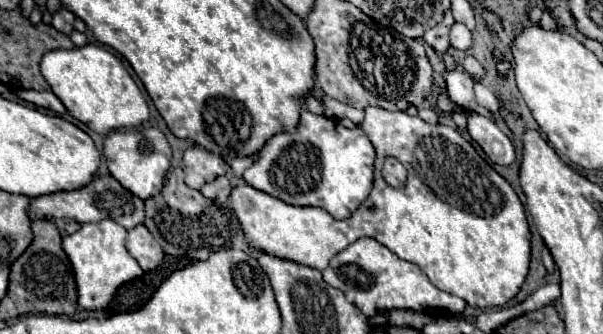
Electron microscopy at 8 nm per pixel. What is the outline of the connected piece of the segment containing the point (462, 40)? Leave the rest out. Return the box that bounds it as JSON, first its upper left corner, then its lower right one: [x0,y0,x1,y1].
[451,23,471,51]

